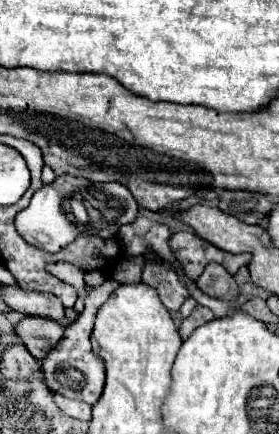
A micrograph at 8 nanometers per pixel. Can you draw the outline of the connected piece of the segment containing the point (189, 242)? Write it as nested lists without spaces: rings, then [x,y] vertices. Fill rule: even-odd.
[[[176,232],[170,236],[168,244],[174,254],[178,272],[192,282],[198,280],[198,276],[210,262],[218,262],[228,270],[228,274],[236,274],[238,268],[246,266],[252,258],[250,254],[228,254],[192,232]]]

